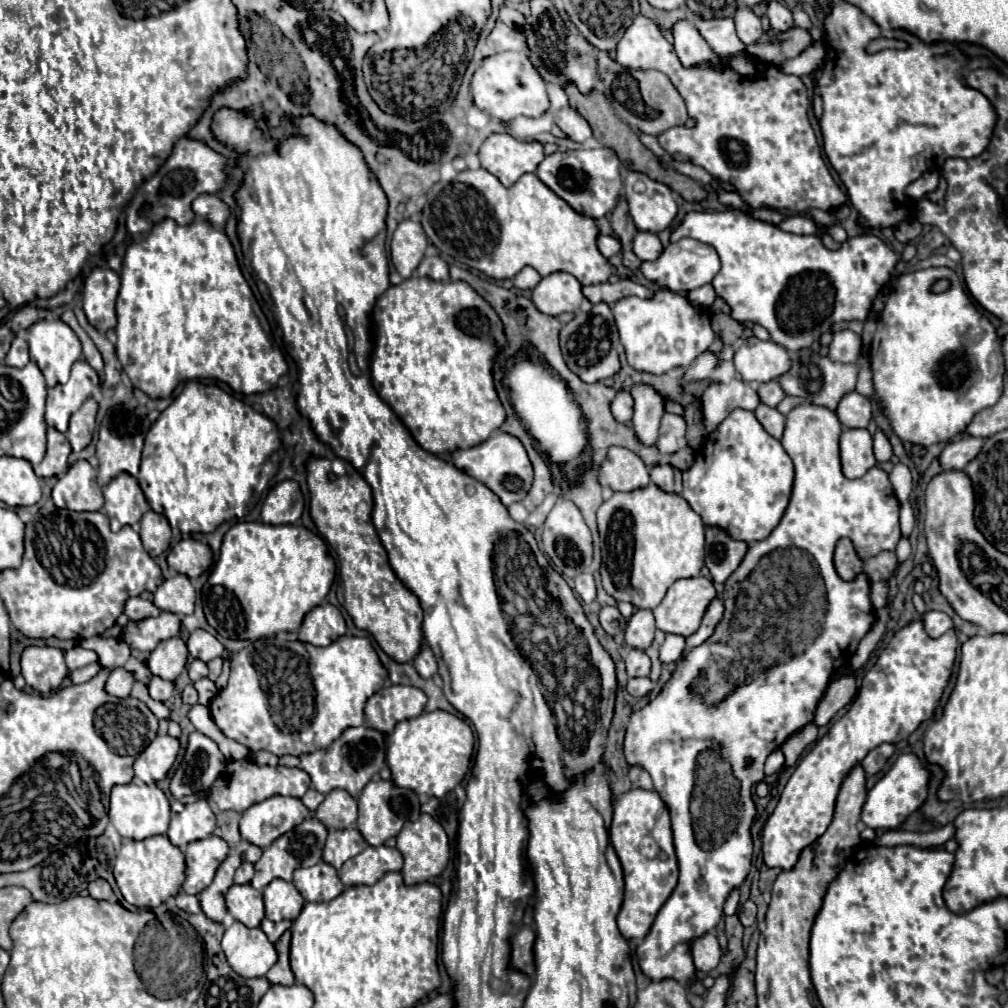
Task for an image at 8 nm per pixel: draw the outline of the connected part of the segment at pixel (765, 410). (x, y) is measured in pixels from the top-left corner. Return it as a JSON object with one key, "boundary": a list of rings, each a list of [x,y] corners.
{"boundary":[[[760,403],[758,409],[754,411],[756,419],[760,421],[760,425],[774,437],[774,439],[782,439],[782,431],[784,431],[784,415],[778,413],[776,409]]]}

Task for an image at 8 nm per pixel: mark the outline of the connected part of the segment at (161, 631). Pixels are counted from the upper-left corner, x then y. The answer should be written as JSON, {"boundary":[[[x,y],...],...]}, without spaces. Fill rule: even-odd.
{"boundary":[[[162,611],[158,617],[130,623],[124,627],[124,641],[142,653],[150,653],[160,641],[176,637],[180,633],[180,619],[174,613]]]}

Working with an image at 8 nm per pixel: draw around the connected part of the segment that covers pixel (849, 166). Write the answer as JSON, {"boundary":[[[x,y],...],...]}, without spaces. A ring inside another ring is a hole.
{"boundary":[[[842,3],[842,5],[836,5],[832,9],[832,13],[828,15],[826,23],[824,23],[824,31],[826,31],[826,39],[824,39],[824,47],[826,47],[826,63],[824,67],[820,69],[820,75],[818,75],[818,93],[824,101],[824,113],[820,117],[820,127],[822,127],[822,139],[824,139],[824,151],[826,151],[826,157],[830,161],[830,165],[836,169],[840,181],[846,185],[846,191],[848,191],[848,197],[852,201],[852,205],[856,207],[858,211],[858,225],[864,227],[864,229],[894,229],[898,227],[902,221],[908,221],[914,213],[914,207],[916,203],[906,197],[904,189],[916,181],[916,177],[920,177],[926,169],[940,169],[942,163],[948,159],[948,157],[978,157],[988,141],[990,141],[990,135],[992,135],[992,127],[996,123],[996,113],[990,105],[990,101],[976,89],[970,89],[964,85],[962,77],[958,75],[958,71],[962,69],[962,65],[966,63],[966,57],[960,55],[958,47],[952,45],[952,43],[934,43],[934,45],[926,45],[922,43],[920,39],[916,39],[914,35],[906,33],[906,31],[886,31],[886,29],[880,29],[870,17],[866,17],[858,7],[850,5],[850,3]],[[878,37],[886,37],[886,39],[900,39],[900,41],[906,41],[908,47],[906,49],[884,49],[884,51],[878,51],[874,55],[866,55],[864,47],[868,41],[872,39],[878,39]]]}

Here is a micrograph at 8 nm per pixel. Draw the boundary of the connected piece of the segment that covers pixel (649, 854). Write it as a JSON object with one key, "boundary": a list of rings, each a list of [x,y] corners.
{"boundary":[[[630,789],[622,799],[614,801],[614,819],[610,827],[610,843],[618,853],[624,869],[624,903],[618,913],[618,929],[624,939],[644,939],[654,923],[656,913],[670,897],[678,883],[678,861],[672,839],[672,823],[668,807],[658,793]]]}

